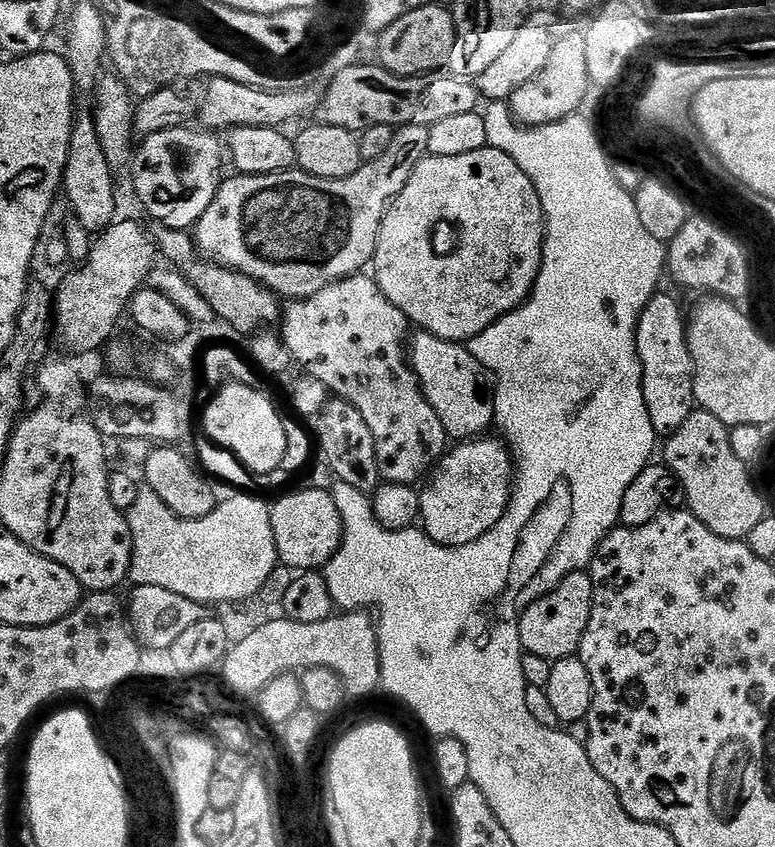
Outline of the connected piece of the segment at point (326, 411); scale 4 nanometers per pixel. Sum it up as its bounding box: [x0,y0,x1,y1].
[314,398,381,494]

